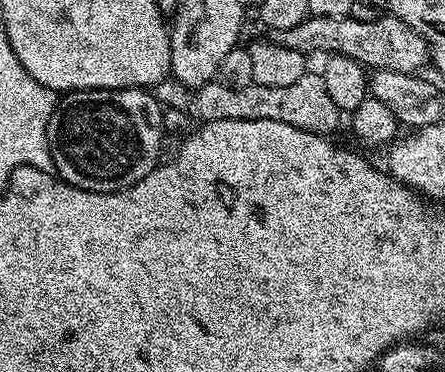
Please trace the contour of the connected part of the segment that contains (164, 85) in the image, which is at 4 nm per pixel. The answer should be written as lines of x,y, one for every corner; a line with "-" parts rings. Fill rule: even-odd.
306,71
302,79
297,79
290,83
290,87
262,87
253,83
250,87
226,87
219,81
213,79
207,85
201,85
199,89
189,89
181,81
175,79
165,79
159,81
154,86
154,96
163,107
178,107
179,109
190,110
193,118
200,117
201,122
221,121
222,119
234,119
235,121
261,121
270,119
278,123
290,123
290,127
298,127
302,131
310,131
319,135
332,135
332,132
340,125
342,114
338,107
334,107
334,102
330,100
330,94
326,92
326,83
322,83
319,72

